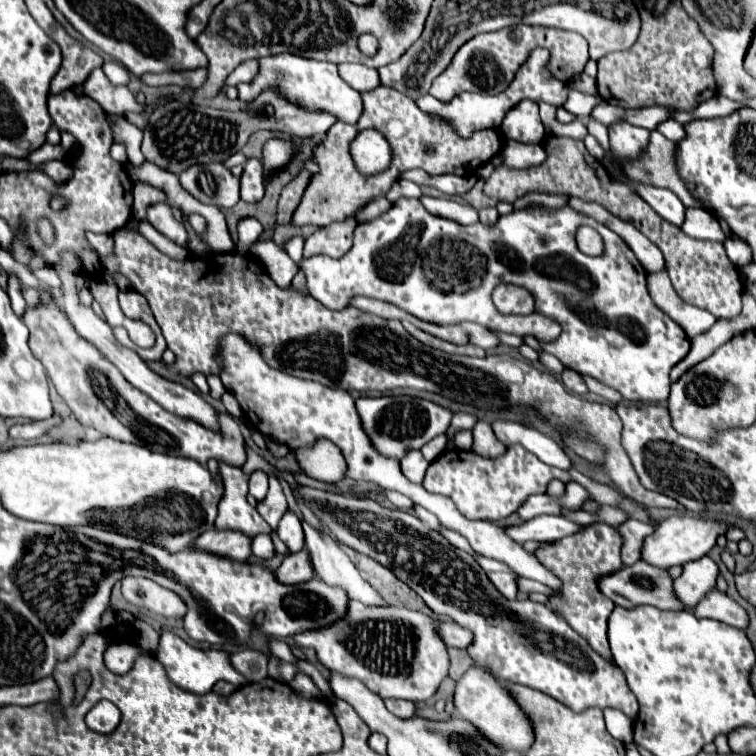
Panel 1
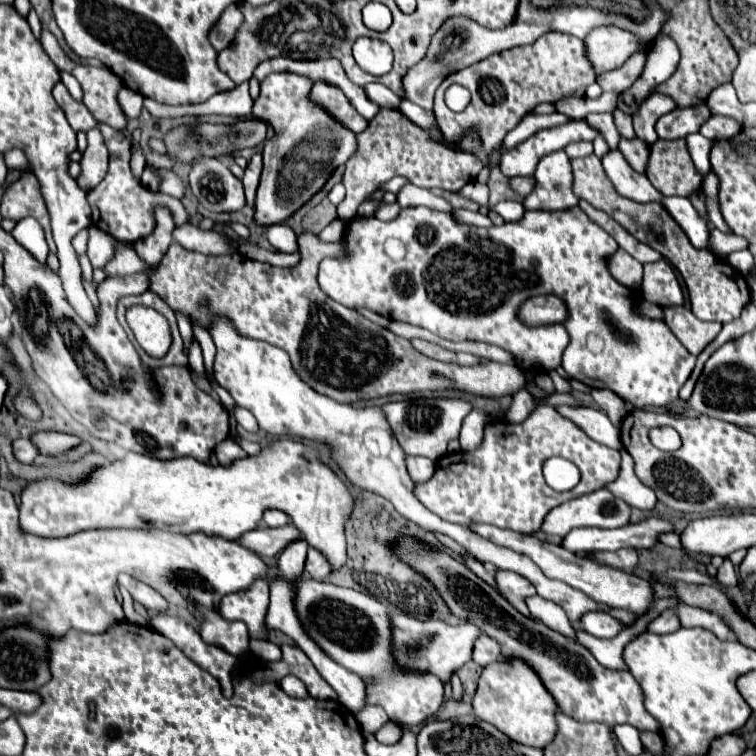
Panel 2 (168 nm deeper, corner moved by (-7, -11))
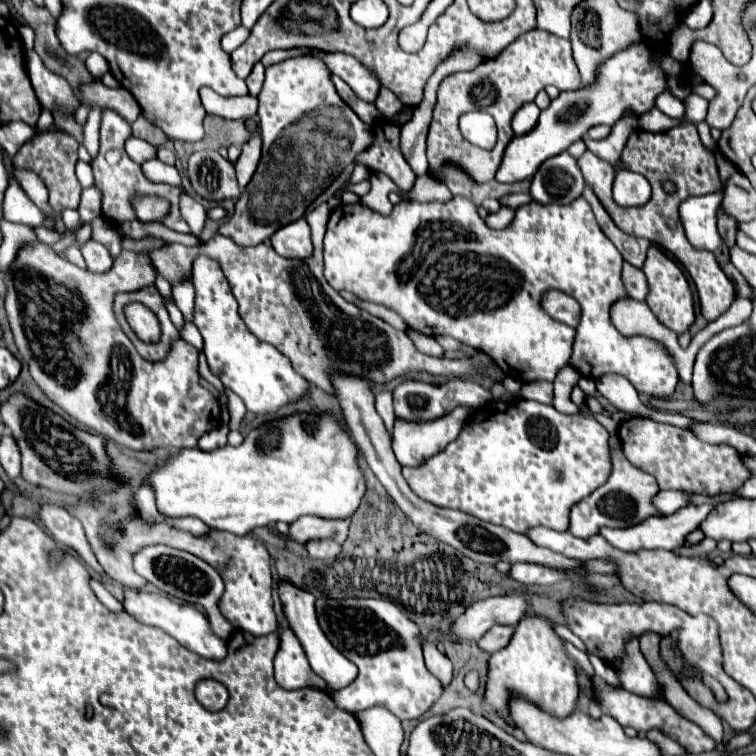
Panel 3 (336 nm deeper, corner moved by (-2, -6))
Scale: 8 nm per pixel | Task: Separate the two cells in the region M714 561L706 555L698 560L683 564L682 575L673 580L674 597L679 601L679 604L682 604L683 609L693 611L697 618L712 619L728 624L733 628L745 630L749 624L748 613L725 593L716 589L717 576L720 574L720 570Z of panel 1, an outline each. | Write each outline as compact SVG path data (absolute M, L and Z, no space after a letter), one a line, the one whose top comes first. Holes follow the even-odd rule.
M708 555L698 560L683 564L683 572L673 580L674 597L682 604L683 609L693 611L702 597L716 589L717 576L720 570L715 560Z
M718 589L707 592L693 609L697 618L712 619L745 630L749 624L748 613L742 606Z

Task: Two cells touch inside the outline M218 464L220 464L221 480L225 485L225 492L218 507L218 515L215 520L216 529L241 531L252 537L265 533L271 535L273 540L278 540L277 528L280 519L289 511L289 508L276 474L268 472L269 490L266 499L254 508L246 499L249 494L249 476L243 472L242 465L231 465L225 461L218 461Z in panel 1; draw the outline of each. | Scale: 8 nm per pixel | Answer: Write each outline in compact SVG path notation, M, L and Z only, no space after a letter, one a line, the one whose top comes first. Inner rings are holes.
M218 461L218 464L225 492L218 507L216 529L241 531L252 537L262 533L271 535L270 525L246 499L249 476L243 472L242 465L231 465L225 461Z
M268 472L269 478L269 490L266 495L266 499L263 502L258 503L255 509L262 518L270 525L271 538L273 540L278 540L279 534L277 534L277 528L280 523L282 516L289 511L288 502L286 501L286 496L282 492L282 487L280 487L280 482L276 477L274 472Z

